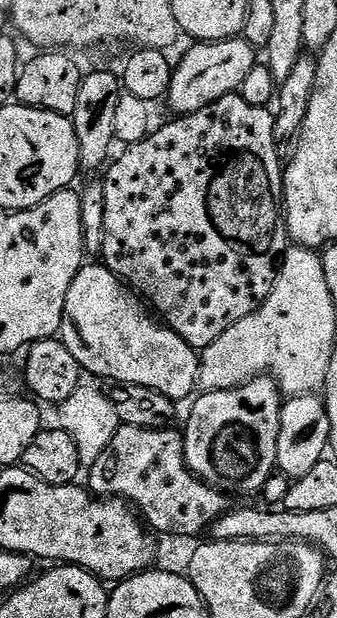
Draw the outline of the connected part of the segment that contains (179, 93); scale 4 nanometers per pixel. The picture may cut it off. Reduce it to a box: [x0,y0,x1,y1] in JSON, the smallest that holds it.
[166,36,258,116]

